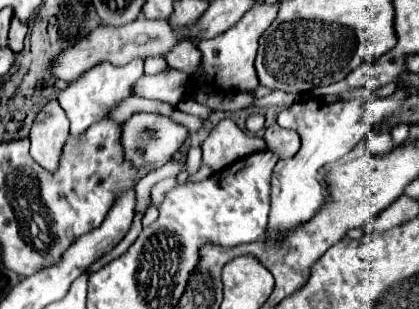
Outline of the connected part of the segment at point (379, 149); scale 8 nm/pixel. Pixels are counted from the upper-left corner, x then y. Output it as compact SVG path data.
M384 132L384 134L372 134L364 142L366 142L366 150L372 156L384 156L384 154L388 154L394 148L392 138L390 138L388 132Z

